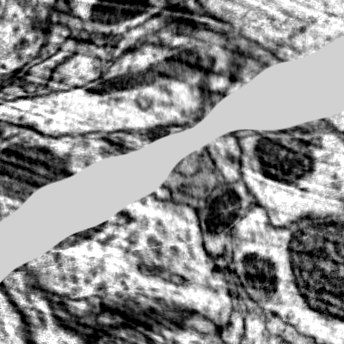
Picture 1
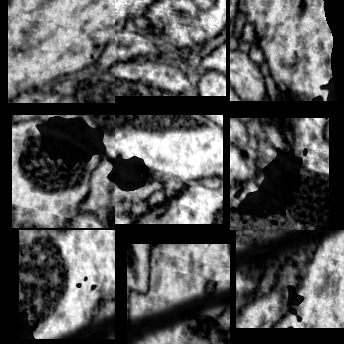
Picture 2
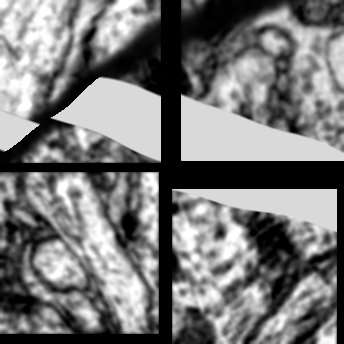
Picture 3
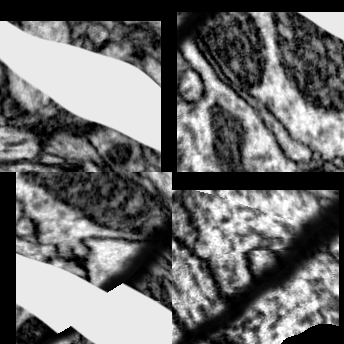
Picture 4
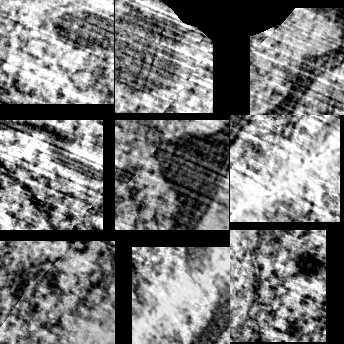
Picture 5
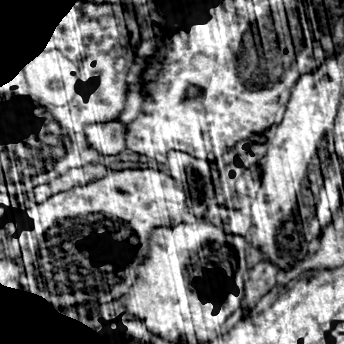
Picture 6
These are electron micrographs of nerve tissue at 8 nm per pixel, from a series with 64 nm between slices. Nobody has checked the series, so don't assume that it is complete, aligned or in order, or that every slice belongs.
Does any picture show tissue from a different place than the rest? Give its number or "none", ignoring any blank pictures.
5

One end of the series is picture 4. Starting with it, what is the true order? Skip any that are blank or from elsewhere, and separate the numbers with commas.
4, 3, 1, 6, 2

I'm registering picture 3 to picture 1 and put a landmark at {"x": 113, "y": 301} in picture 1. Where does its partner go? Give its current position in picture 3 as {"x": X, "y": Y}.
{"x": 261, "y": 250}

